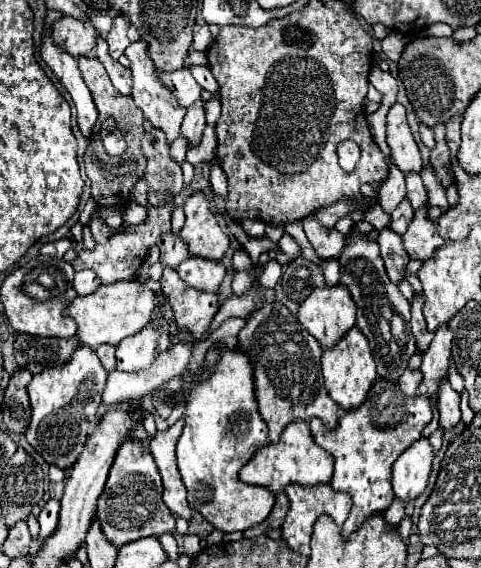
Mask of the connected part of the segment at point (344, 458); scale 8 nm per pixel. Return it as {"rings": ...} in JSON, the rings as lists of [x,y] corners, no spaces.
{"rings":[[[381,378],[373,384],[367,402],[357,410],[345,412],[339,418],[335,430],[327,430],[317,418],[309,422],[315,444],[335,458],[335,472],[331,480],[333,490],[347,492],[353,500],[351,514],[341,530],[345,540],[349,534],[359,530],[367,518],[373,514],[383,514],[391,506],[391,466],[413,442],[421,438],[421,432],[429,422],[431,402],[427,398],[409,398],[399,388],[395,388],[393,382],[385,382]]]}

